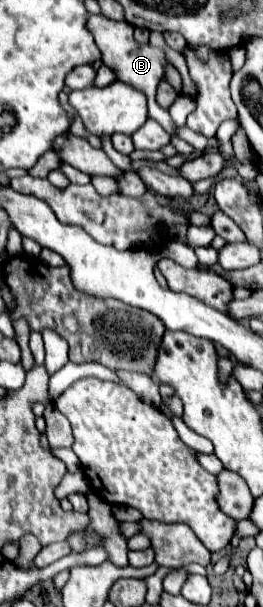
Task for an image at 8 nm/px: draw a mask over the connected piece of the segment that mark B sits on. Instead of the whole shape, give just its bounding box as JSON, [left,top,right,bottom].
[90,16,176,136]

